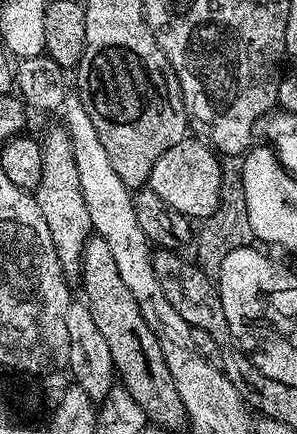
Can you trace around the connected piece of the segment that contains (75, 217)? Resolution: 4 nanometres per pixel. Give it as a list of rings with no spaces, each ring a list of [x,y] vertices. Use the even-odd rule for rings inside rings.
[[[57,125],[45,133],[39,140],[42,155],[42,177],[38,181],[34,198],[42,217],[46,217],[46,229],[50,229],[50,237],[54,241],[54,249],[58,253],[60,270],[64,278],[76,281],[80,278],[80,262],[86,241],[93,234],[90,225],[90,213],[86,213],[86,201],[82,201],[82,187],[78,181],[78,165],[74,165],[72,142],[67,130]]]

